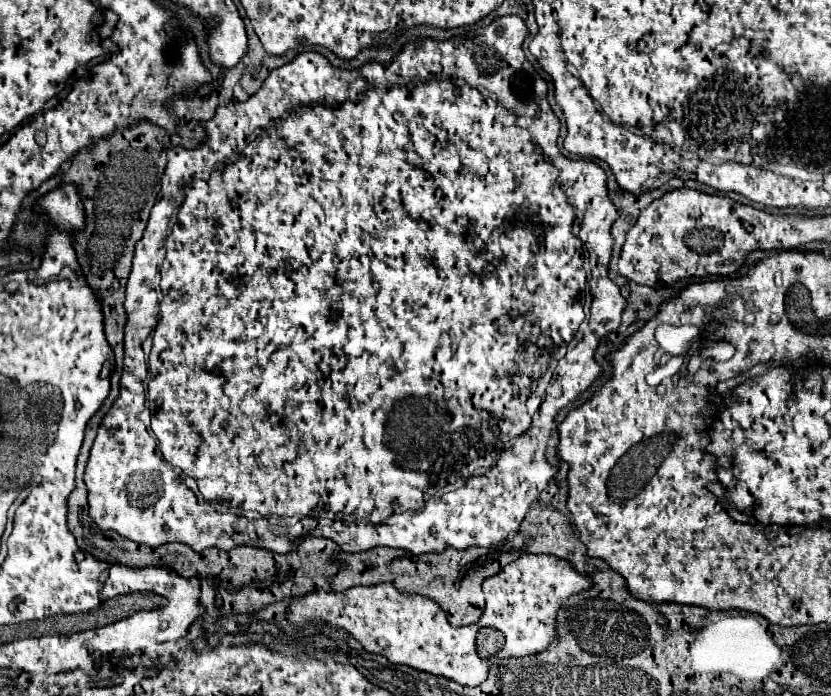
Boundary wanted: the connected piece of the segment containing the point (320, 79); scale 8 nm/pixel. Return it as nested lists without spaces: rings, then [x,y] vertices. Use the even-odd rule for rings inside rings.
[[[498,16],[498,18],[494,18],[488,26],[480,28],[480,30],[476,32],[476,36],[472,38],[470,44],[454,46],[454,40],[438,42],[438,40],[432,40],[432,38],[408,42],[403,46],[402,50],[400,50],[400,54],[394,56],[390,64],[370,62],[364,64],[364,66],[360,68],[361,77],[370,85],[377,87],[377,84],[381,84],[381,86],[392,88],[368,88],[368,90],[364,90],[364,94],[362,94],[360,100],[356,100],[356,102],[354,102],[354,100],[346,100],[342,106],[334,106],[334,104],[336,104],[336,94],[338,94],[338,90],[348,88],[348,80],[352,78],[352,74],[346,72],[346,70],[338,70],[338,68],[330,66],[330,62],[328,62],[322,54],[318,54],[318,52],[302,52],[302,54],[298,54],[292,62],[288,62],[288,64],[284,64],[284,66],[272,70],[270,76],[268,76],[268,78],[264,80],[264,84],[260,86],[260,90],[258,90],[256,94],[252,94],[252,98],[248,98],[246,102],[238,102],[238,104],[232,104],[232,106],[222,106],[222,108],[218,108],[218,110],[216,110],[218,118],[216,118],[216,114],[214,114],[212,120],[204,122],[204,128],[206,128],[208,136],[206,136],[206,140],[204,140],[198,148],[194,148],[194,150],[184,150],[184,148],[176,146],[176,148],[170,148],[170,150],[168,150],[168,166],[166,166],[164,176],[172,176],[172,184],[184,184],[184,180],[192,180],[192,176],[198,176],[198,178],[202,178],[202,180],[208,180],[206,174],[208,174],[208,176],[212,174],[212,176],[210,176],[208,182],[194,180],[194,182],[190,182],[190,184],[184,186],[186,198],[184,198],[184,202],[182,202],[182,206],[180,206],[180,210],[178,210],[178,222],[174,224],[172,234],[168,234],[166,244],[164,244],[164,232],[166,232],[168,224],[156,224],[156,232],[144,232],[142,240],[136,244],[136,252],[134,252],[134,260],[132,260],[132,272],[130,272],[130,276],[128,276],[126,298],[124,298],[124,310],[126,310],[128,320],[126,320],[126,326],[124,326],[124,370],[122,370],[122,378],[120,378],[120,394],[118,394],[118,398],[114,400],[112,408],[108,410],[108,414],[104,416],[104,420],[102,420],[102,424],[100,424],[100,428],[98,428],[98,436],[96,436],[94,446],[92,446],[92,450],[90,450],[90,458],[88,458],[86,472],[84,472],[84,484],[86,484],[86,488],[88,488],[88,506],[90,506],[88,514],[90,514],[90,518],[100,526],[100,530],[114,530],[114,532],[118,532],[118,534],[124,536],[124,538],[130,538],[130,540],[134,540],[134,542],[140,542],[140,544],[146,544],[146,546],[152,546],[152,548],[162,546],[162,544],[166,544],[166,542],[182,542],[182,544],[192,546],[192,548],[198,550],[198,552],[212,547],[228,551],[232,548],[236,548],[236,546],[260,544],[260,540],[256,540],[256,536],[252,536],[252,532],[244,532],[244,528],[240,528],[240,516],[232,514],[232,512],[217,513],[210,504],[198,504],[194,492],[192,492],[190,488],[186,488],[184,478],[182,478],[178,472],[174,472],[174,468],[180,468],[186,476],[190,476],[190,478],[196,480],[198,492],[204,496],[206,502],[214,500],[214,502],[226,504],[228,508],[254,510],[254,512],[258,512],[258,514],[262,514],[262,516],[290,516],[290,518],[292,518],[292,516],[298,516],[298,518],[312,516],[312,518],[316,518],[316,516],[320,516],[322,512],[332,512],[336,520],[344,520],[346,524],[370,522],[370,524],[372,524],[372,526],[368,526],[370,534],[358,532],[358,536],[356,536],[356,538],[358,538],[358,544],[360,544],[360,552],[370,550],[370,548],[376,548],[376,546],[402,548],[402,550],[408,550],[408,552],[412,552],[412,554],[444,552],[446,548],[466,550],[466,548],[470,548],[470,546],[500,548],[512,534],[518,532],[520,522],[524,520],[524,516],[526,516],[530,504],[538,498],[538,494],[548,486],[550,478],[556,474],[556,468],[550,466],[550,464],[544,460],[544,448],[546,448],[546,442],[548,442],[548,438],[550,438],[552,420],[554,420],[554,416],[556,416],[556,412],[558,412],[560,408],[564,408],[566,404],[574,402],[576,396],[578,396],[582,390],[586,390],[586,388],[600,376],[602,368],[594,362],[594,350],[596,350],[596,346],[598,346],[598,342],[600,342],[602,336],[606,336],[608,332],[616,330],[618,324],[621,324],[622,310],[624,310],[626,306],[626,300],[622,298],[620,288],[608,278],[608,266],[614,244],[610,229],[612,224],[614,224],[614,220],[618,218],[618,210],[616,210],[616,206],[612,204],[612,200],[608,198],[606,174],[604,174],[604,170],[602,170],[598,164],[590,162],[590,160],[570,160],[570,158],[562,156],[562,152],[556,148],[556,142],[554,142],[554,140],[556,140],[556,130],[560,130],[560,122],[558,122],[558,118],[554,116],[554,112],[552,112],[552,108],[548,106],[548,100],[546,100],[548,84],[536,74],[534,66],[526,60],[526,56],[524,56],[524,52],[522,52],[522,42],[524,42],[526,36],[528,36],[528,28],[526,28],[526,24],[524,24],[524,20],[522,20],[520,16]],[[396,76],[411,76],[411,80],[418,78],[420,80],[426,80],[426,82],[420,82],[416,88],[391,85],[394,78],[395,81],[398,80]],[[432,76],[436,76],[436,78],[462,78],[462,80],[466,80],[466,84],[464,84],[464,86],[454,86],[450,80],[436,80],[436,78],[432,78]],[[476,88],[484,88],[484,90],[488,90],[488,92],[494,92],[496,98],[498,98],[498,102],[500,102],[502,106],[508,106],[510,112],[508,112],[506,108],[500,108],[500,104],[496,104],[492,98],[480,94]],[[286,112],[292,112],[292,114],[290,114],[286,120],[282,120],[280,124],[272,124],[272,122],[284,118]],[[514,112],[516,112],[518,116],[530,116],[530,118],[534,118],[532,128],[530,128],[530,130],[532,130],[532,138],[530,138],[530,132],[528,132],[528,130],[524,130],[524,128],[520,128],[520,126],[516,124],[518,116],[516,116]],[[256,128],[264,128],[264,132],[260,132],[260,136],[256,136],[256,140],[252,140],[252,144],[248,144],[248,146],[244,148],[248,136],[250,136]],[[214,154],[218,154],[220,158],[228,158],[228,156],[230,156],[230,158],[224,162],[224,168],[218,168],[218,170],[212,172],[212,168],[214,168],[216,162],[218,162],[218,156],[214,156]],[[577,204],[586,206],[586,212],[582,214],[580,226],[578,226],[576,212],[574,212],[574,208],[580,208]],[[584,280],[587,281],[590,296],[592,296],[590,318],[588,318],[588,330],[582,334],[582,342],[576,344],[570,352],[566,352],[568,342],[572,340],[574,332],[578,330],[578,326],[580,326],[582,320],[584,320],[584,310],[582,310],[582,288],[584,288]],[[150,332],[152,332],[152,352],[150,352],[150,358],[148,358],[148,364],[146,364],[146,358],[144,358],[144,352],[142,352],[142,342],[150,336]],[[148,370],[150,370],[150,376],[154,376],[154,378],[148,382],[148,406],[150,406],[150,410],[152,410],[152,432],[154,432],[156,438],[158,438],[158,448],[160,448],[164,460],[160,460],[160,456],[156,454],[156,438],[152,438],[152,434],[148,432],[148,428],[146,428],[146,426],[140,422],[140,418],[138,418],[138,414],[144,410],[144,382],[146,382]],[[212,384],[216,384],[218,390],[220,390],[220,402],[218,402],[218,396],[216,396],[216,394],[212,396]],[[540,404],[542,404],[542,422],[538,420],[538,424],[534,424],[534,422],[532,422],[532,414],[538,412],[538,416],[540,416],[540,410],[538,410]]]

